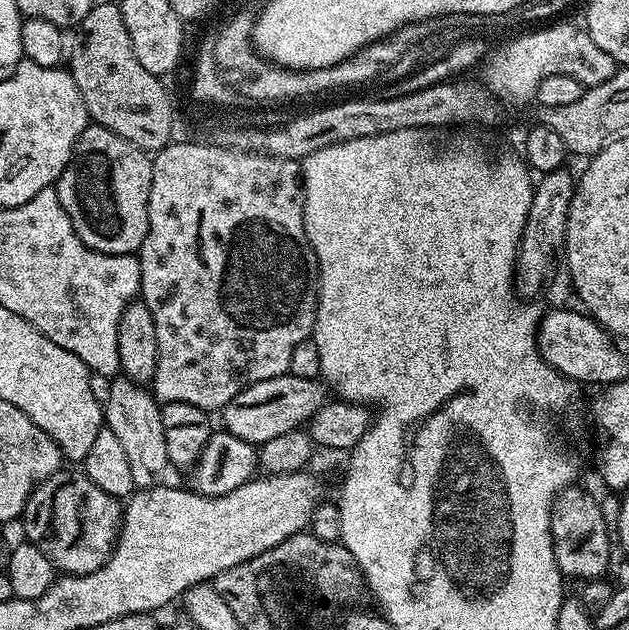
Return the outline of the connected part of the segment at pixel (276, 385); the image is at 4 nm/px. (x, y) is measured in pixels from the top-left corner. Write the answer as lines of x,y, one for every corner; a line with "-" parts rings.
283,375
252,383
252,387
240,391
236,399
220,410
220,417
226,424
223,425
225,432
236,435
236,439
244,439
249,445
260,447
268,443
268,439
276,439
276,435
303,428
327,400
328,389
321,380

